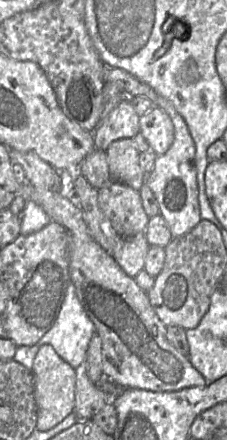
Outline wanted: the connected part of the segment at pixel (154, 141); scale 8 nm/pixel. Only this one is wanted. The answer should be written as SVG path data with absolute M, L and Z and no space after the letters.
M155 106L139 116L139 132L157 156L164 154L174 139L174 128L170 117Z

